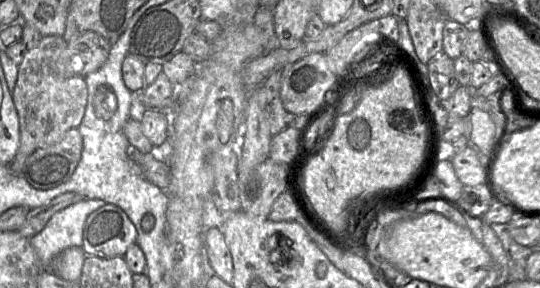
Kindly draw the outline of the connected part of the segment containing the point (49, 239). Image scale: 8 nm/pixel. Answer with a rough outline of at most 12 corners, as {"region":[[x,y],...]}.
{"region":[[83,199],[55,213],[29,238],[41,269],[82,247],[88,216],[105,204]]}

